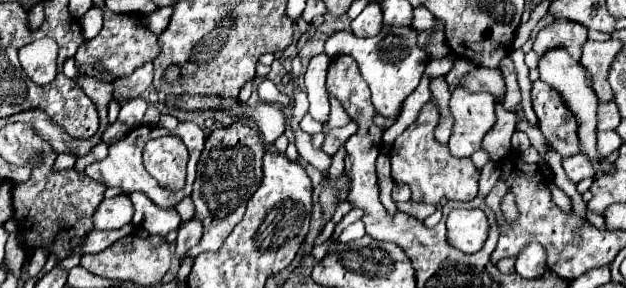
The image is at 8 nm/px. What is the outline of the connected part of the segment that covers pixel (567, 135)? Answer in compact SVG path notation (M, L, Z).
M538 79L536 83L532 83L532 103L546 141L562 157L576 155L580 151L580 143L576 141L576 121L572 121L572 113L564 109L560 95L552 89L548 91L548 85Z

